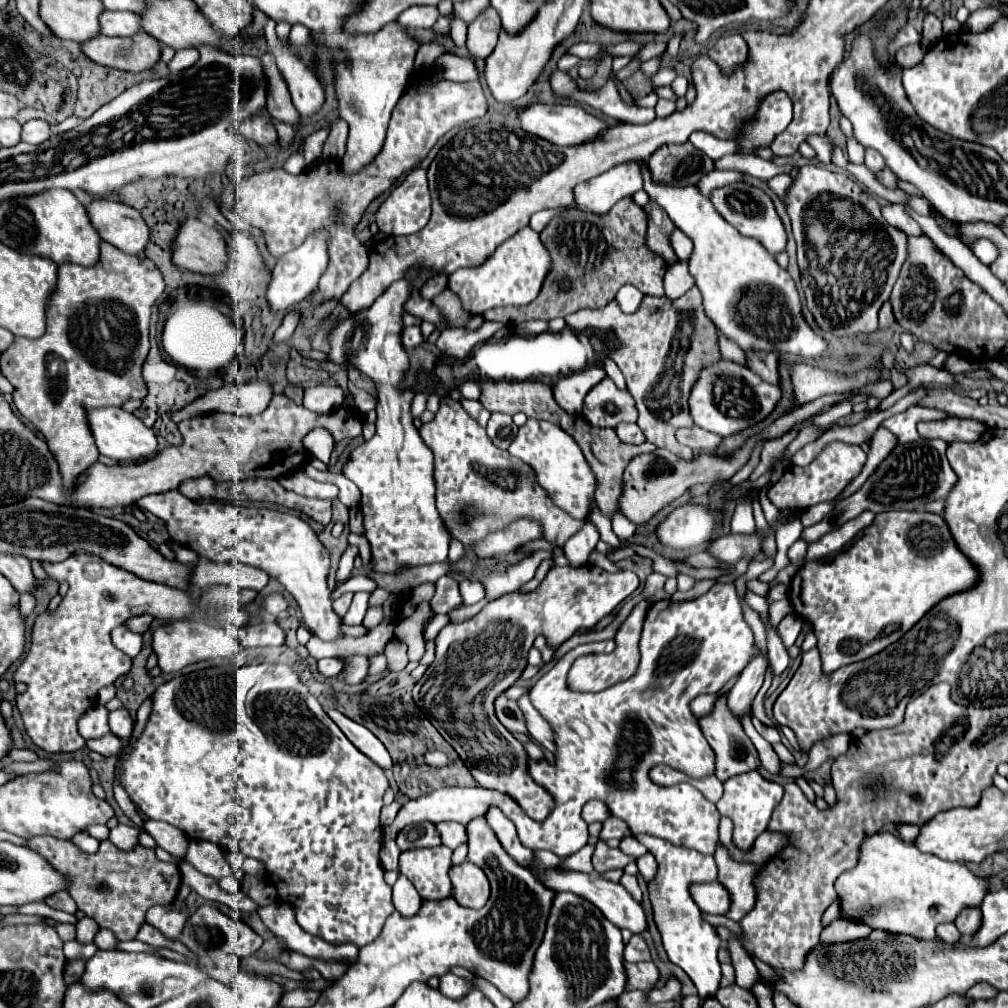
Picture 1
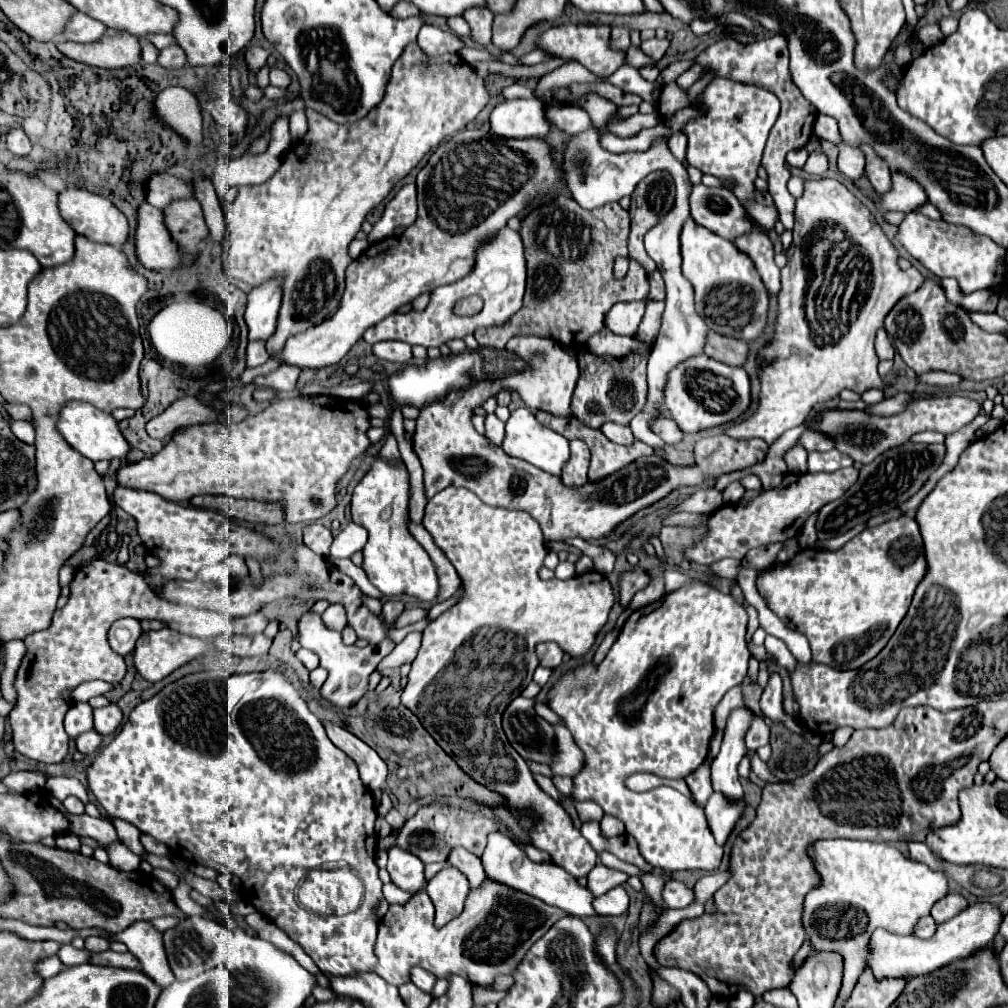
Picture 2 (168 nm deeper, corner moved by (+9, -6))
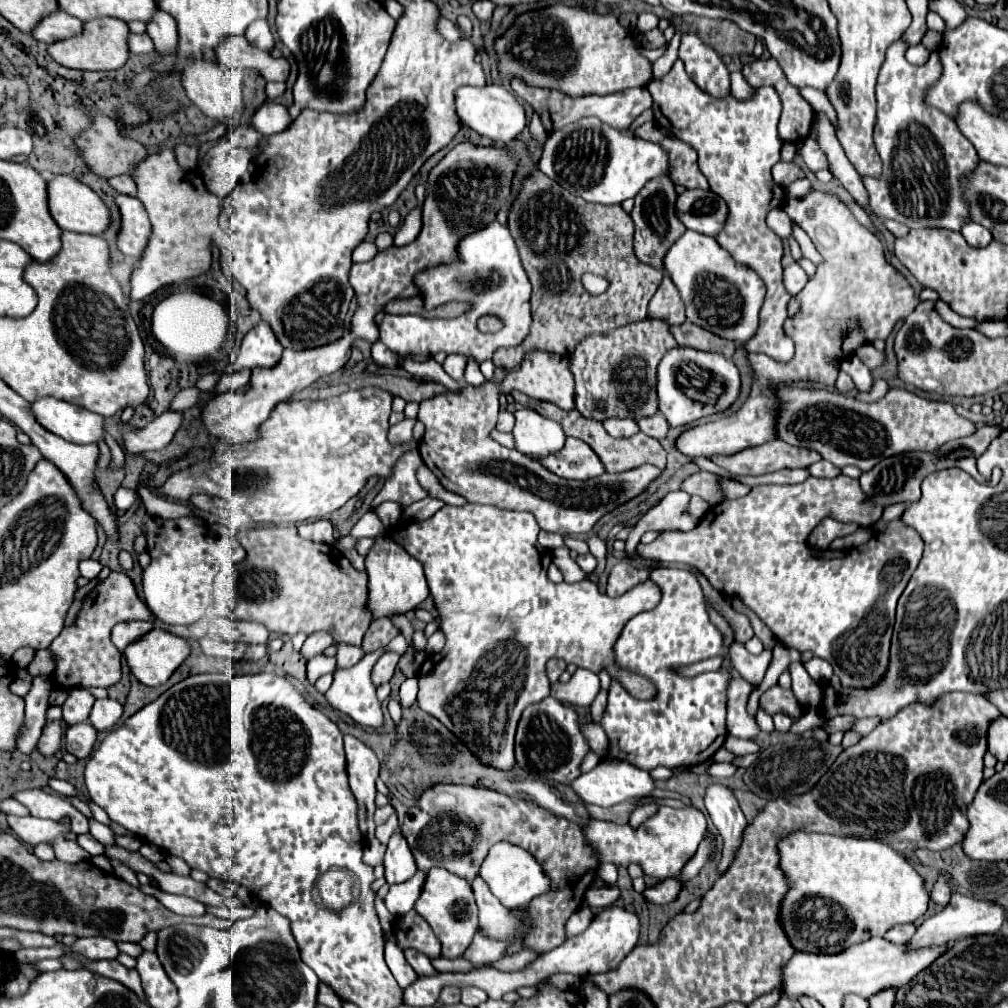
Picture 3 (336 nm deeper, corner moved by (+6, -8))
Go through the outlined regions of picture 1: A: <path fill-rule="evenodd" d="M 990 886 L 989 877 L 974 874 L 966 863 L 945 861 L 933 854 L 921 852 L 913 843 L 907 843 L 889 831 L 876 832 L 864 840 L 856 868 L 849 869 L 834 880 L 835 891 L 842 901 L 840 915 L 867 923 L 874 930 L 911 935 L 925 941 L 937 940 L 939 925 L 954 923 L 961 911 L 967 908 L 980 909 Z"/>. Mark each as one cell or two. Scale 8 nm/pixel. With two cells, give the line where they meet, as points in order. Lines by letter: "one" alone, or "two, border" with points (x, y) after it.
A: one

